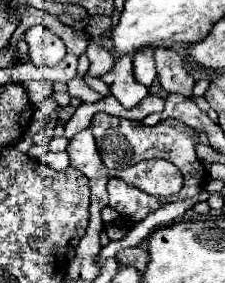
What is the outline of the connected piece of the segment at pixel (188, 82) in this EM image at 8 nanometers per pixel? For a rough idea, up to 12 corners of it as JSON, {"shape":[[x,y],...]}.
{"shape":[[154,50],[166,92],[192,96],[194,78],[174,50]]}

